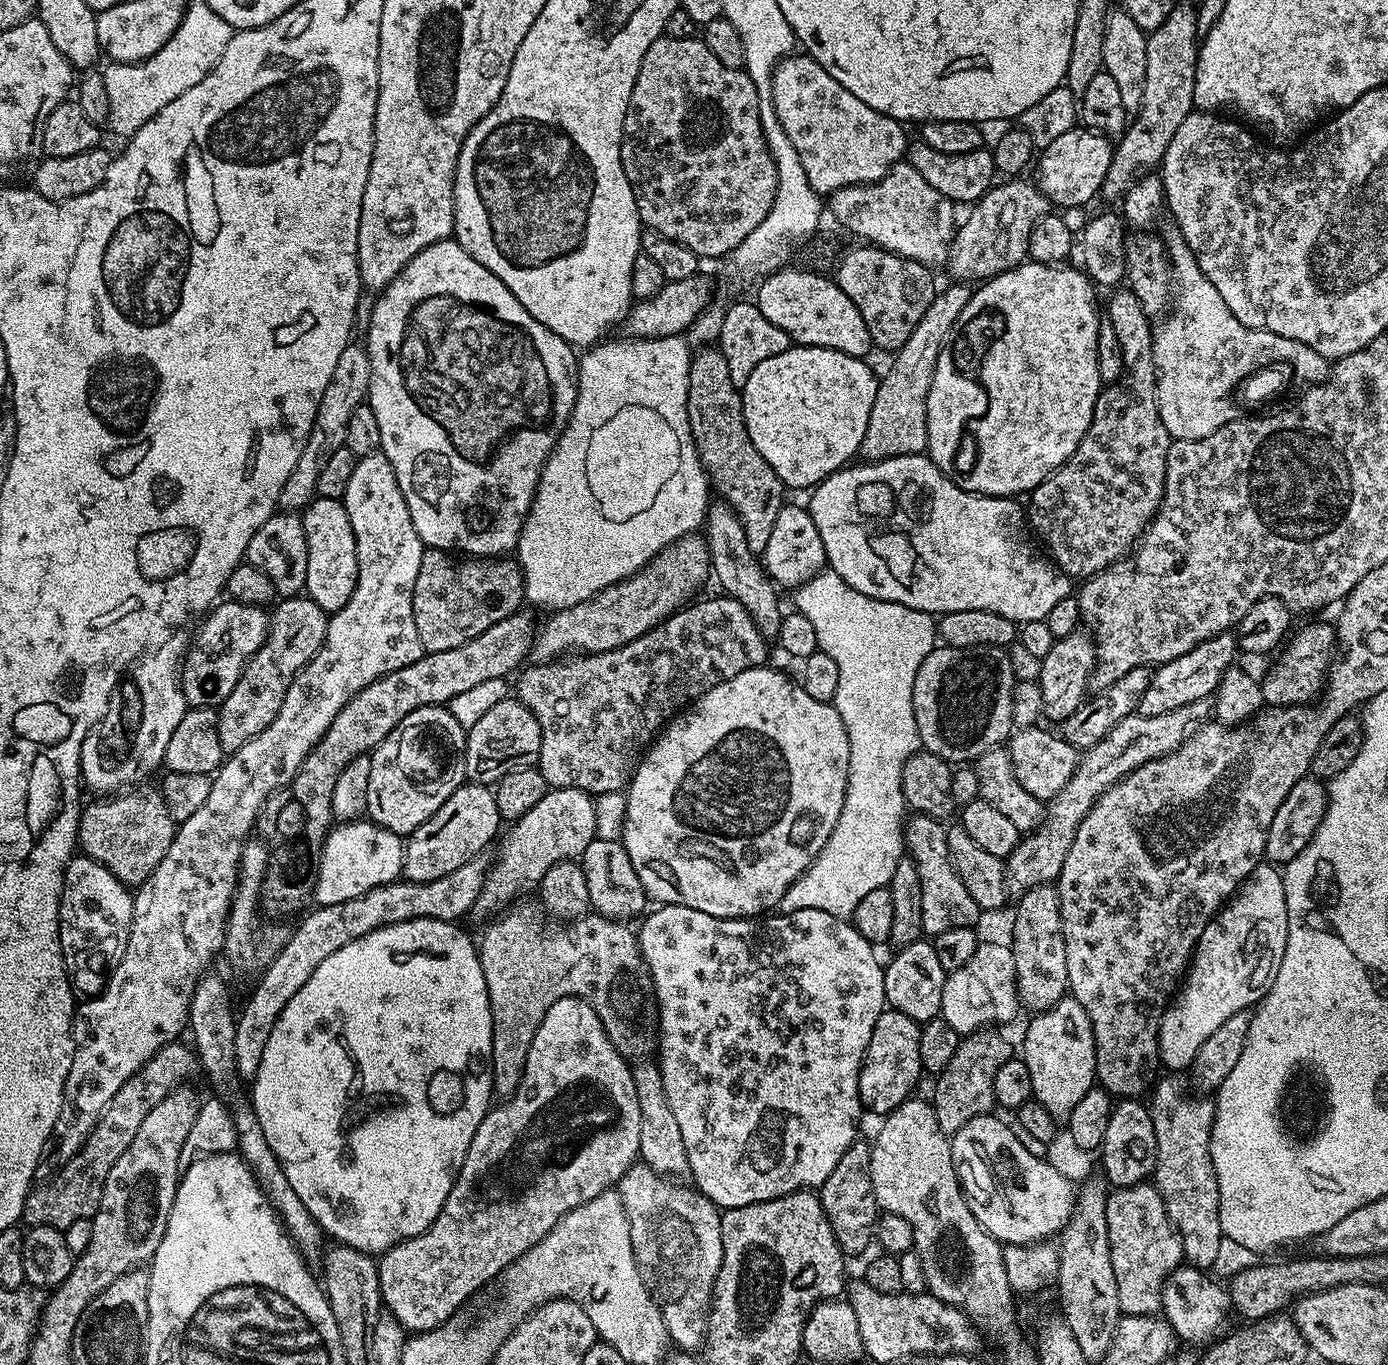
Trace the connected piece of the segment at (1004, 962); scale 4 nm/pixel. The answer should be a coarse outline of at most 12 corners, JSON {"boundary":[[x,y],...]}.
{"boundary":[[985,939],[944,977],[940,1016],[960,1037],[1021,1011],[1014,954]]}

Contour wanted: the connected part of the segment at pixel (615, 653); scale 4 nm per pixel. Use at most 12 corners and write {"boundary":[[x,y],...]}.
{"boundary":[[727,594],[525,667],[549,789],[627,789],[664,725],[769,663]]}

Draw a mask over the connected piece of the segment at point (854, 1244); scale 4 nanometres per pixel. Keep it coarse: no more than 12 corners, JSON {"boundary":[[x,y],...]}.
{"boundary":[[858,1138],[818,1189],[848,1258],[874,1244],[871,1143]]}

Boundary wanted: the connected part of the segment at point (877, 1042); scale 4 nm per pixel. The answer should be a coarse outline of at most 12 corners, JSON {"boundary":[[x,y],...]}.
{"boundary":[[885,1007],[858,1074],[883,1118],[922,1077],[917,1021]]}

